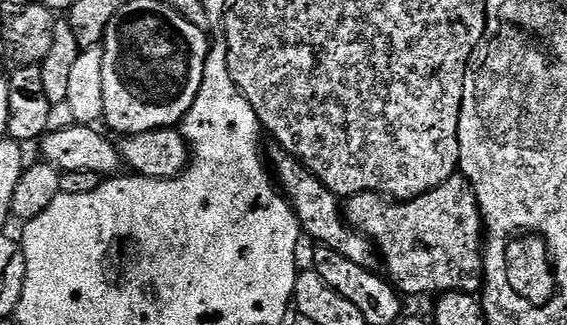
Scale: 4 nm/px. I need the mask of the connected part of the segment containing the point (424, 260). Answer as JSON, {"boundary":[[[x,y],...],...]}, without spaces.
{"boundary":[[[455,175],[440,187],[428,191],[413,201],[400,201],[383,197],[380,193],[357,193],[345,198],[344,212],[350,228],[357,229],[374,242],[381,264],[386,265],[385,276],[403,295],[418,297],[421,293],[477,294],[484,284],[484,226],[482,212],[467,177]]]}

